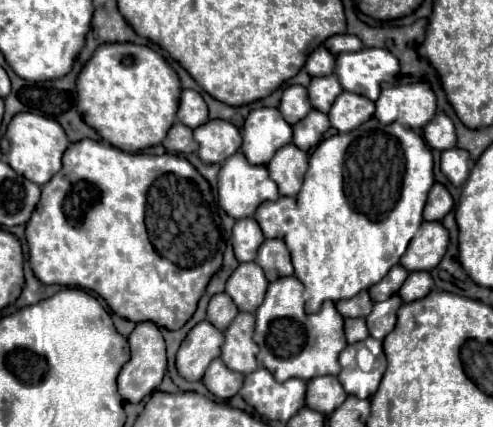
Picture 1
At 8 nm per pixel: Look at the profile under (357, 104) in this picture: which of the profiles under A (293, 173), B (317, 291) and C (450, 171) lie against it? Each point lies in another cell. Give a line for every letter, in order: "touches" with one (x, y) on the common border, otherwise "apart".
A: apart
B: touches (356, 126)
C: apart

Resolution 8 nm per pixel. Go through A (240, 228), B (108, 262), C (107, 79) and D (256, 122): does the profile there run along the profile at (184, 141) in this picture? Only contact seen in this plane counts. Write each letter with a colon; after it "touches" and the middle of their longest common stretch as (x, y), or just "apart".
A: apart
B: touches (175, 153)
C: touches (168, 130)
D: apart

